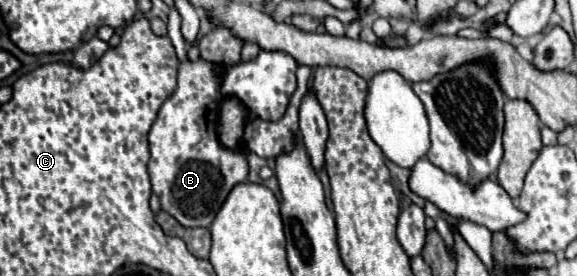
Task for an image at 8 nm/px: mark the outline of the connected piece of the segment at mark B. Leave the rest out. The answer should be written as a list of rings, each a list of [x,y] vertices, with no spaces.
[[[207,60],[179,64],[179,84],[169,100],[163,102],[149,130],[149,176],[161,208],[183,228],[209,228],[229,192],[247,180],[249,164],[241,148],[225,148],[217,136],[219,90],[227,64]]]

